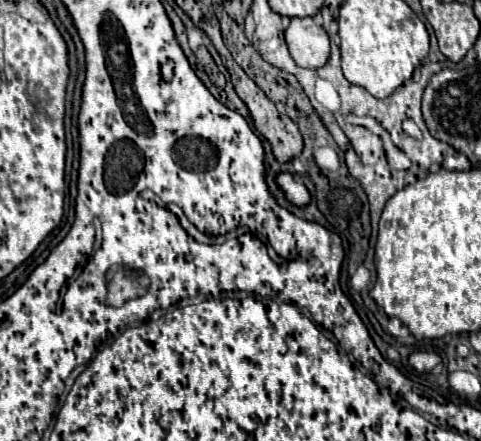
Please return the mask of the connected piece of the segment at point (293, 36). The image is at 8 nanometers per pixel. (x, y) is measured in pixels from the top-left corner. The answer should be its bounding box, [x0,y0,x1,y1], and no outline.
[286,17,330,69]

